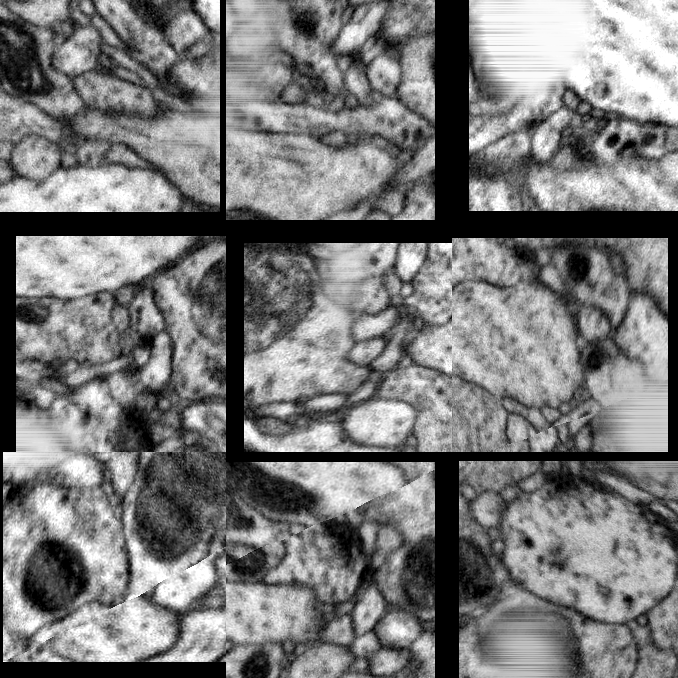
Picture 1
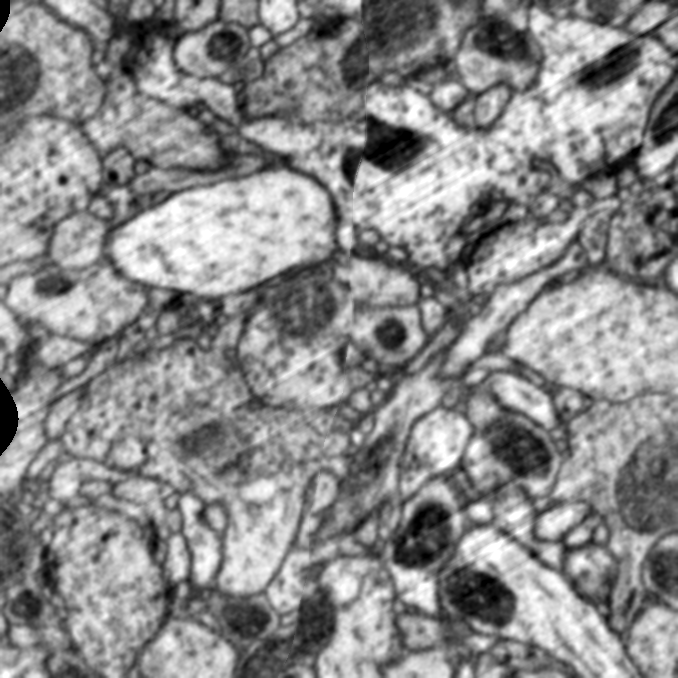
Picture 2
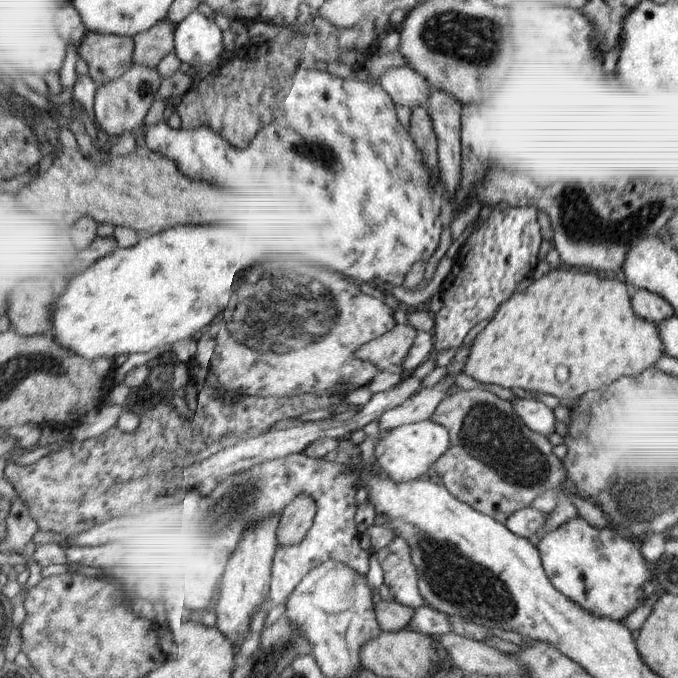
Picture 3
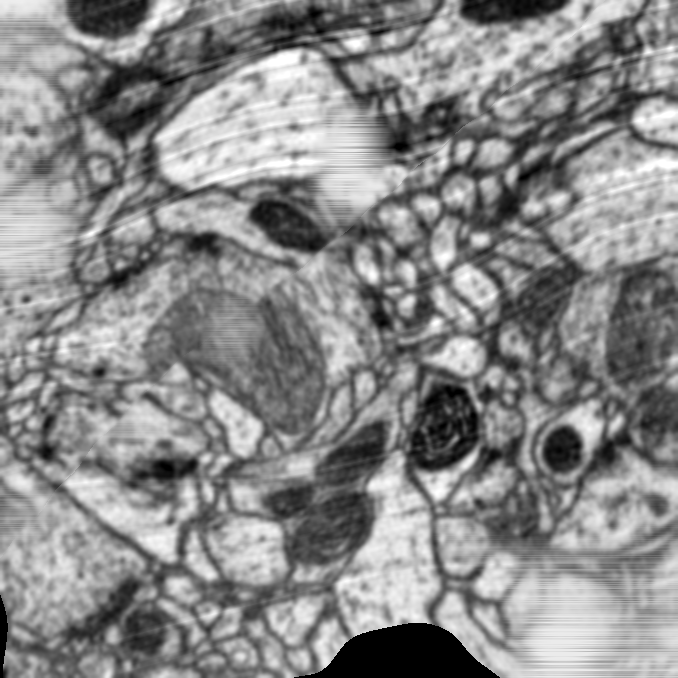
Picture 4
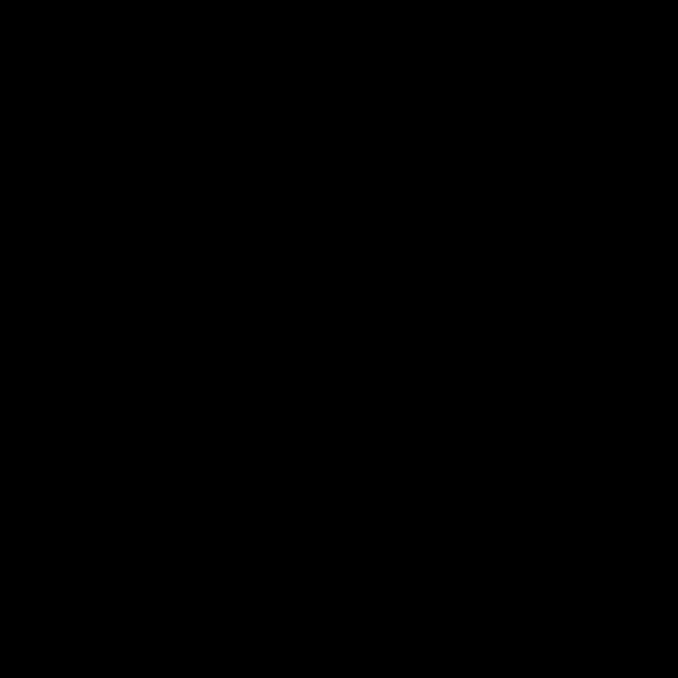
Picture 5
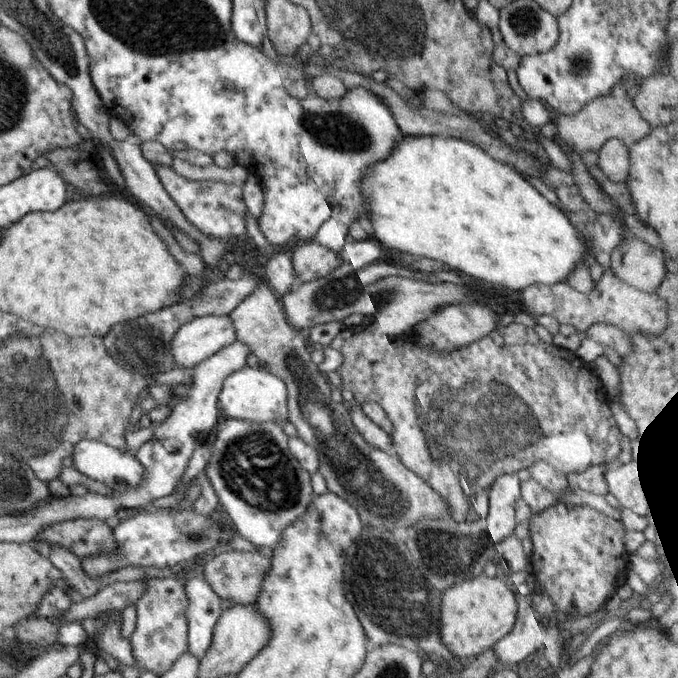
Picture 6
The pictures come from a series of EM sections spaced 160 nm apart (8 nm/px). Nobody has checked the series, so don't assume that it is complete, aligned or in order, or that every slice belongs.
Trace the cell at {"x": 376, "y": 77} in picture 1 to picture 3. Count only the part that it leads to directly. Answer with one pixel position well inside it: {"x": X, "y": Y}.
{"x": 403, "y": 86}

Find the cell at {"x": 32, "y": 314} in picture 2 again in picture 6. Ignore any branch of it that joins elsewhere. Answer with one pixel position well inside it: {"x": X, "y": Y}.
{"x": 612, "y": 303}

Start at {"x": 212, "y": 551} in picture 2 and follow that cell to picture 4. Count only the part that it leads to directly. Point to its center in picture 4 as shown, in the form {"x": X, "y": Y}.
{"x": 245, "y": 427}

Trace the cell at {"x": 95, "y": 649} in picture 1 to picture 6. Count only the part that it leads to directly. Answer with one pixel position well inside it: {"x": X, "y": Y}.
{"x": 470, "y": 619}

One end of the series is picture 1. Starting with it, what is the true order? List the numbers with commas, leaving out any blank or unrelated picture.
1, 3, 2, 6, 4

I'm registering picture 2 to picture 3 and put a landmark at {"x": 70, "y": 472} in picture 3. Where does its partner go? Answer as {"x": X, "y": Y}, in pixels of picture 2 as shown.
{"x": 102, "y": 400}

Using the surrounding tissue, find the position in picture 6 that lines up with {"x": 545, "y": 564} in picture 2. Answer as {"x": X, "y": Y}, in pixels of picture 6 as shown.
{"x": 130, "y": 501}

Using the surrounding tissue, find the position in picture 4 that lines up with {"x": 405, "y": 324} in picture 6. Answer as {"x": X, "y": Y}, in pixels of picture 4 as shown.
{"x": 272, "y": 251}

